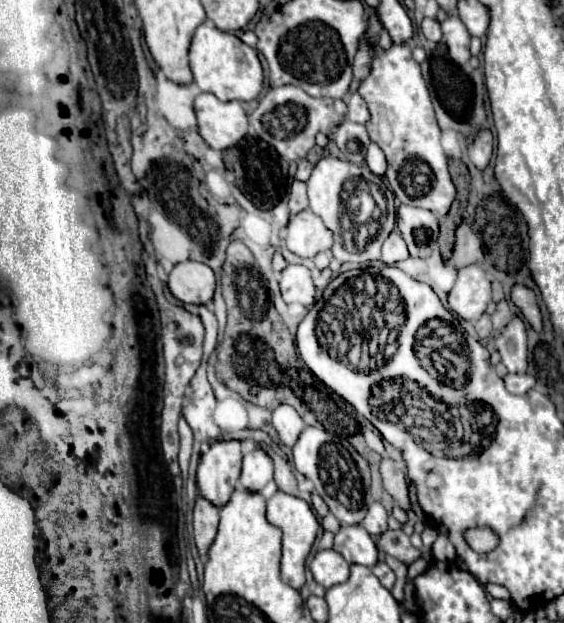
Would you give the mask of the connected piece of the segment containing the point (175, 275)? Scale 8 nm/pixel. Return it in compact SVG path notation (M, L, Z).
M186 260L172 268L168 288L184 304L206 304L214 296L216 278L210 266L196 260Z

